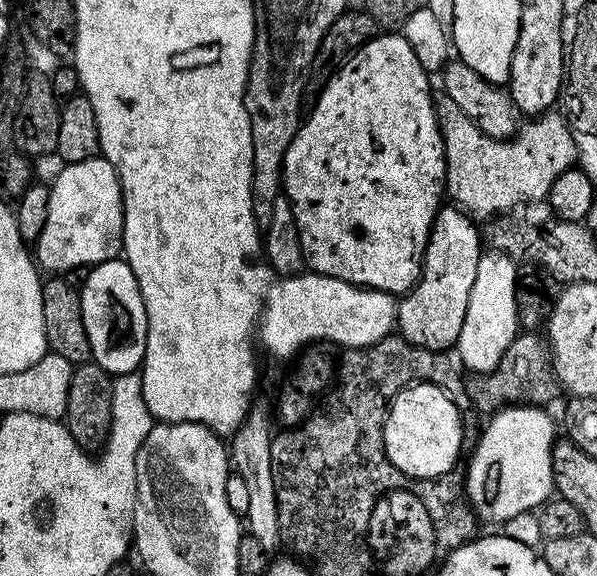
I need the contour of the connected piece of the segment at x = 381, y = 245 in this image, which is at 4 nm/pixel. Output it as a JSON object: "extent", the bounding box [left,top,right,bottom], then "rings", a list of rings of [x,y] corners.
{"extent":[283,31,447,295],"rings":[[[385,31],[366,41],[330,77],[333,78],[326,83],[325,90],[318,95],[313,110],[310,113],[308,110],[307,116],[302,120],[301,128],[298,129],[295,139],[291,139],[291,147],[287,147],[287,155],[285,156],[283,193],[289,198],[289,206],[293,208],[293,218],[299,231],[305,264],[312,272],[319,273],[323,277],[334,277],[347,282],[348,285],[360,285],[363,289],[378,289],[384,293],[404,295],[421,278],[421,264],[425,258],[429,232],[447,193],[445,188],[445,148],[441,138],[441,129],[437,125],[435,97],[434,94],[429,94],[430,74],[419,63],[415,51],[411,51],[411,43],[407,43],[404,35],[397,31]]]}

